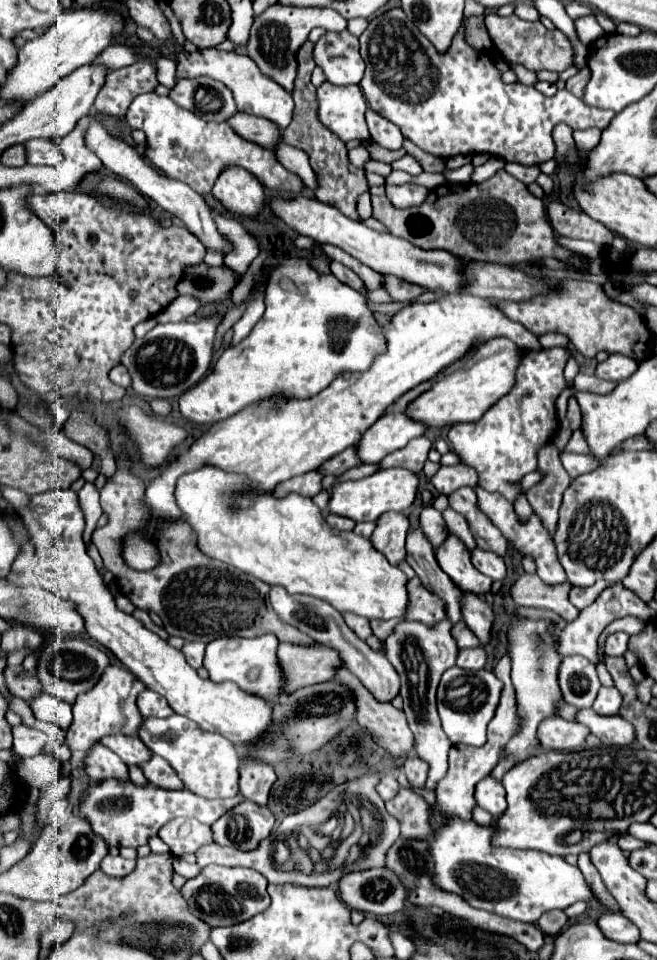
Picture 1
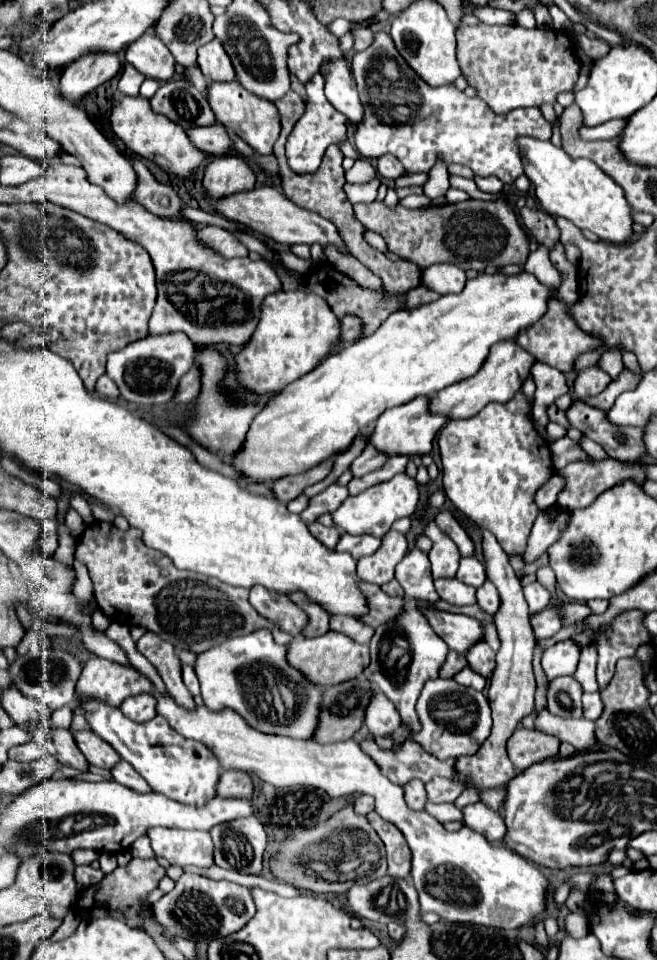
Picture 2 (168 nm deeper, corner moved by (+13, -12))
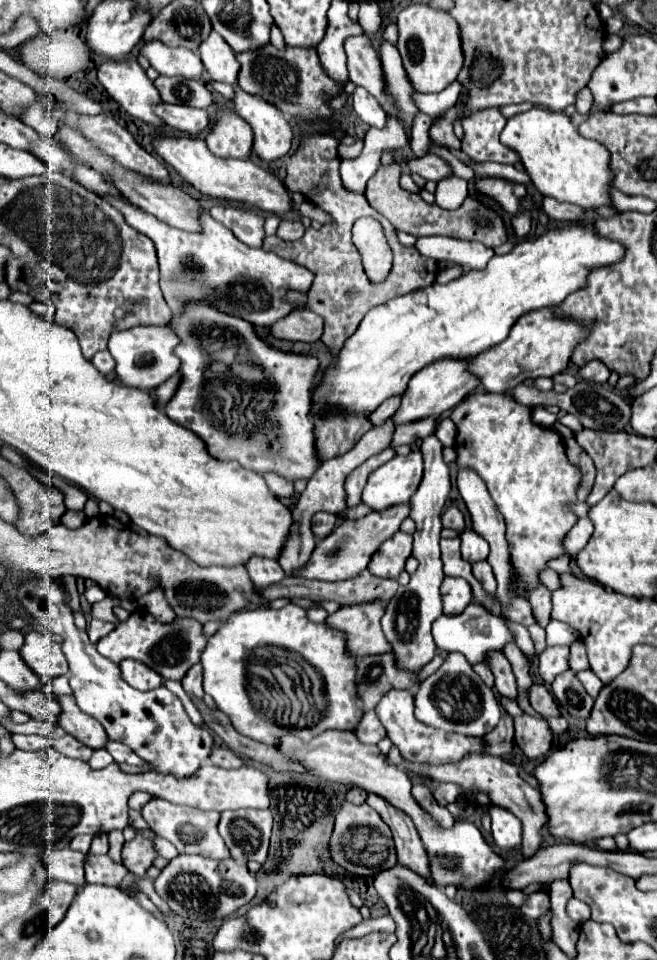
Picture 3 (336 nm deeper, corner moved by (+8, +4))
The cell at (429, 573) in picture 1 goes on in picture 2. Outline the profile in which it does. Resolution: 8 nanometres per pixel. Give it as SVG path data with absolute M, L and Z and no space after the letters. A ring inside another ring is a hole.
M430 610L426 616L432 630L446 642L448 650L458 652L460 656L466 656L466 652L478 644L478 640L484 640L484 624L476 618L464 614L454 616L438 610Z

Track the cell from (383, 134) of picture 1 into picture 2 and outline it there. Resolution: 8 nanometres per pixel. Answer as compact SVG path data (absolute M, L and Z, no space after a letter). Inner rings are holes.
M382 156L382 158L378 158L376 170L378 170L378 174L380 174L384 180L388 180L388 182L394 182L394 180L398 180L400 176L406 174L406 170L402 168L402 164L400 164L394 156Z

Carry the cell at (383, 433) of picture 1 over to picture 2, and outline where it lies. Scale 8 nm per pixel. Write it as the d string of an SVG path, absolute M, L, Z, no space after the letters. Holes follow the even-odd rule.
M420 396L418 400L410 400L410 404L402 404L398 408L386 410L374 426L372 434L372 444L380 450L386 452L388 456L398 456L398 454L428 454L432 450L432 440L436 432L448 422L448 418L434 414L430 410L430 398Z

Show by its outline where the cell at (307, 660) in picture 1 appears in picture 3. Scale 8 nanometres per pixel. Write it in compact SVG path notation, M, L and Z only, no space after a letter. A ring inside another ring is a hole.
M371 602L371 604L353 604L353 606L341 606L335 614L327 616L325 624L329 628L335 628L347 636L347 652L351 656L369 656L369 654L385 654L391 648L387 648L387 640L381 632L381 616L383 616L383 602Z

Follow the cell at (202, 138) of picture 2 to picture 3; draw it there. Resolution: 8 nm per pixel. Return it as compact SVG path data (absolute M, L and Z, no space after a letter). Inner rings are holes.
M159 104L155 112L163 122L175 130L183 130L191 136L201 136L209 128L209 112L191 108L191 106L173 106L173 104Z

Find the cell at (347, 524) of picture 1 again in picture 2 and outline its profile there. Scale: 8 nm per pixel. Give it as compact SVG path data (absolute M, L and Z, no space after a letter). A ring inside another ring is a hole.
M318 522L310 524L308 528L310 528L312 536L316 536L316 540L320 540L326 548L330 548L330 550L332 550L332 548L338 544L340 534L338 534L338 530L336 530L336 528L326 528L326 526L318 524Z

